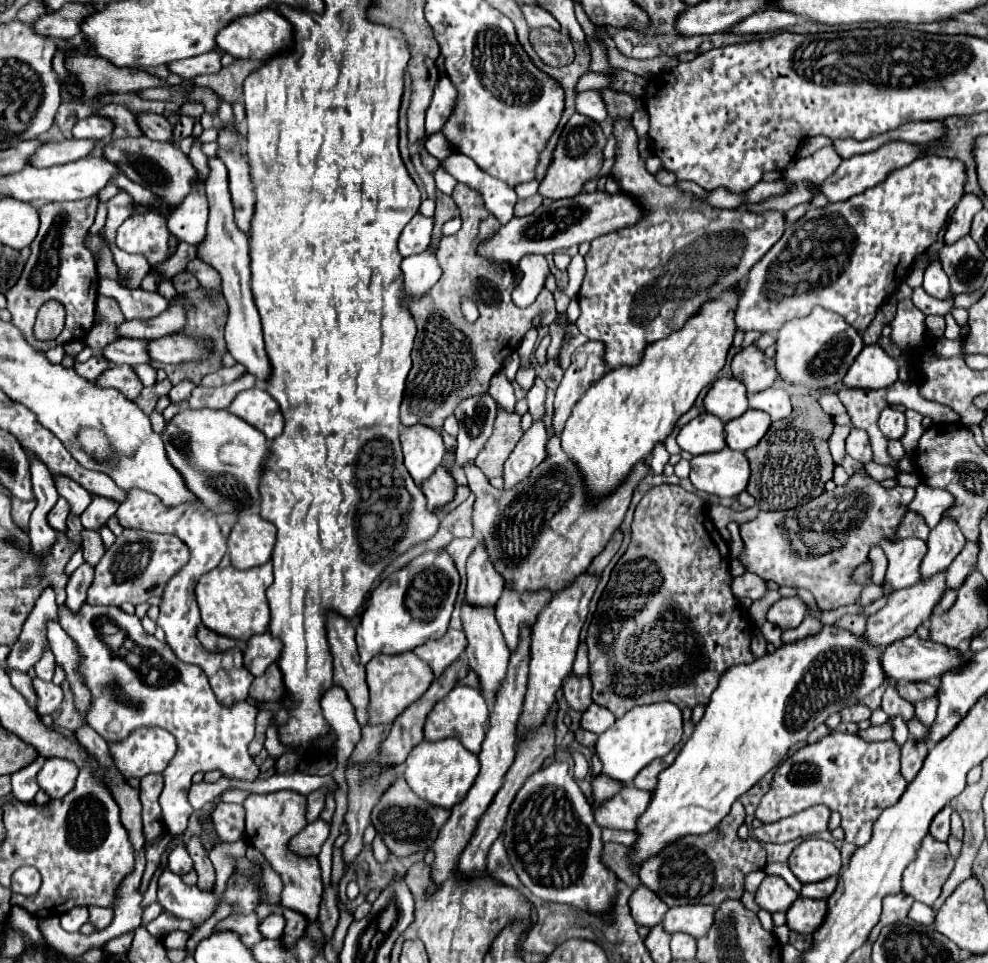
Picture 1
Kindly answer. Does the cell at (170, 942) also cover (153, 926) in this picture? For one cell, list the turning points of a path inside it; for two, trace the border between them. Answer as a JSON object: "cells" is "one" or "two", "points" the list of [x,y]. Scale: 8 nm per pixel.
{"cells":"two","points":[[162,940],[172,932],[186,932],[190,935],[190,937]]}

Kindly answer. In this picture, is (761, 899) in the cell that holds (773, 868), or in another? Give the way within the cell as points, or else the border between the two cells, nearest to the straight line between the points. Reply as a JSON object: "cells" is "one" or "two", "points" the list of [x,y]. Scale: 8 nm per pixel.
{"cells":"two","points":[[767,875],[782,877],[794,891],[799,892]]}

